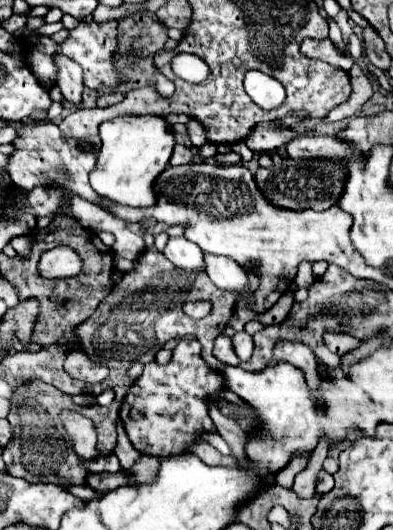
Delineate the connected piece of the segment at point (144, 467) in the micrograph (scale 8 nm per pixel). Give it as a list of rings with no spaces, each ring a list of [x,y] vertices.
[[[143,455],[141,459],[139,459],[139,463],[129,471],[131,473],[131,479],[133,479],[133,483],[137,483],[137,485],[141,485],[143,483],[143,477],[155,477],[157,475],[157,471],[159,471],[159,459],[157,457],[149,457],[149,455]]]

